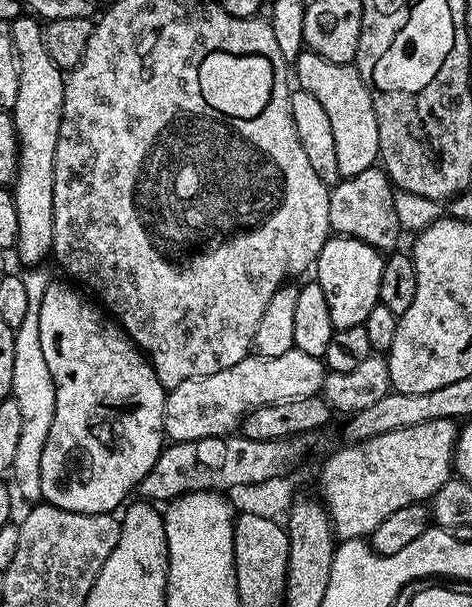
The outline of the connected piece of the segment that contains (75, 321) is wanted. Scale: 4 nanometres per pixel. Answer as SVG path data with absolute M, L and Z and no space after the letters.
M69 281L66 282L51 284L50 310L48 306L48 316L43 317L40 324L40 348L44 352L44 361L48 364L48 372L52 372L52 380L56 388L56 412L52 416L52 428L48 428L48 440L44 440L44 456L40 458L40 488L43 499L49 505L58 506L61 510L77 514L109 514L117 511L117 506L121 507L137 491L140 480L144 480L144 476L148 476L148 472L152 472L152 464L156 464L160 452L164 449L166 432L164 428L164 404L168 390L167 387L160 384L156 372L150 367L150 359L138 349L136 343L118 325L117 321L103 313L81 289L75 288Z

